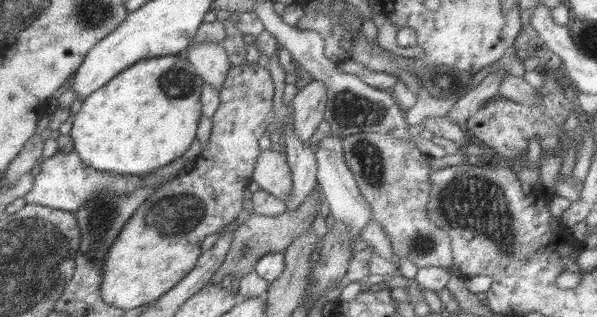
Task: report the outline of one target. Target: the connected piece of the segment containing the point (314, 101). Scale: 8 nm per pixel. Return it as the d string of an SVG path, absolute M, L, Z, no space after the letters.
M312 81L302 87L291 102L290 106L294 109L293 133L304 146L311 146L314 133L325 119L327 105L327 88L322 81Z

